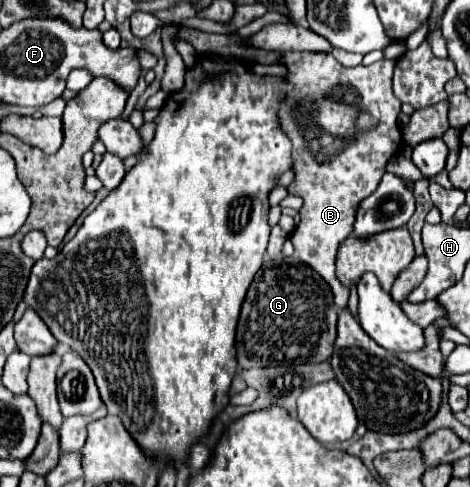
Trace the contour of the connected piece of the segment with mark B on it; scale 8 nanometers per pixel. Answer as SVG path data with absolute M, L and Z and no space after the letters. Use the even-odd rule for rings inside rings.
M284 53L282 63L290 69L288 81L294 83L294 89L290 91L286 103L280 107L280 123L284 127L284 133L292 139L292 159L294 159L294 173L296 179L288 185L290 195L298 195L304 199L304 207L300 209L300 223L290 233L290 241L294 243L296 257L302 263L308 263L314 271L320 273L320 277L330 285L334 293L336 307L346 307L348 303L348 287L342 285L334 273L334 259L336 249L342 239L350 237L354 233L354 221L358 205L376 191L384 171L386 163L400 151L402 147L402 131L398 125L400 115L400 101L392 93L392 71L394 61L378 61L370 67L356 65L356 67L344 67L340 65L330 53ZM370 103L378 103L378 127L370 133L358 133L356 131L356 115L362 111L368 111Z

